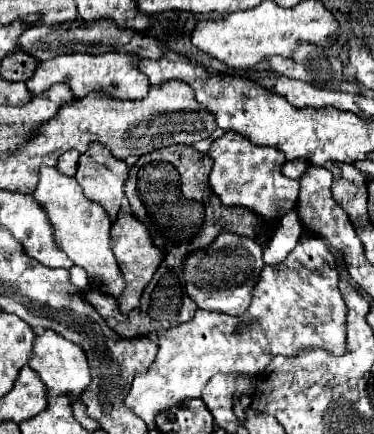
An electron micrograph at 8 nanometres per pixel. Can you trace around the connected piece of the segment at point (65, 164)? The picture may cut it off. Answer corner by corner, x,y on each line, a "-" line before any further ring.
66,151
60,159
58,159
58,165
56,165
56,169
62,173
62,175
74,175
74,171
76,171
76,167
78,167
78,157
80,157
80,153
78,151

